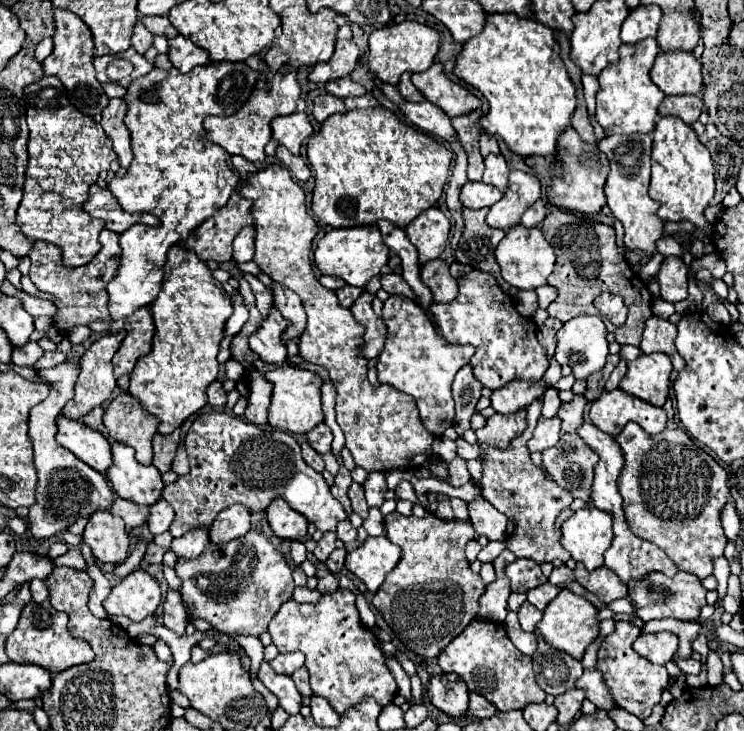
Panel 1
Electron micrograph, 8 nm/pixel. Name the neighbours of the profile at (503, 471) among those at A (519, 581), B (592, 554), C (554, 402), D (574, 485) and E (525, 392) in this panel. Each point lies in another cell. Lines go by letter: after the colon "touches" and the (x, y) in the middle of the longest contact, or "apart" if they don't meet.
A: touches (529, 558)
B: touches (563, 545)
C: touches (541, 407)
D: touches (557, 483)
E: touches (532, 400)

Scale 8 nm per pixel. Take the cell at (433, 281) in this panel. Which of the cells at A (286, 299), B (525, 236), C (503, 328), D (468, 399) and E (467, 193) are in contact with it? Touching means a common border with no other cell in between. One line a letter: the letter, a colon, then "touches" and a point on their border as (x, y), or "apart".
A: apart
B: apart
C: touches (450, 300)
D: apart
E: apart

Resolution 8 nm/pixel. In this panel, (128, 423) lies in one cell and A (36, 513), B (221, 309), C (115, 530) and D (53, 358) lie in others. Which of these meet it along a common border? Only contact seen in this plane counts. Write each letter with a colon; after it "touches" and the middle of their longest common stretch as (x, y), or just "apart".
A: apart
B: touches (146, 411)
C: apart
D: apart

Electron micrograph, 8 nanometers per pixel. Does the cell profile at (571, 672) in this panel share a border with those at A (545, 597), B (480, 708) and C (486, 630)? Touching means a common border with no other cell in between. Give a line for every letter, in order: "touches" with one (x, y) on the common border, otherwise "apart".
A: apart
B: apart
C: touches (535, 677)

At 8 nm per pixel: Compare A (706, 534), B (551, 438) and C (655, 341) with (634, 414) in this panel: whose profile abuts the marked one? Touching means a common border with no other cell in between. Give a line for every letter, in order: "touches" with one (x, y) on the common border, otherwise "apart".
A: touches (642, 427)
B: apart
C: apart

